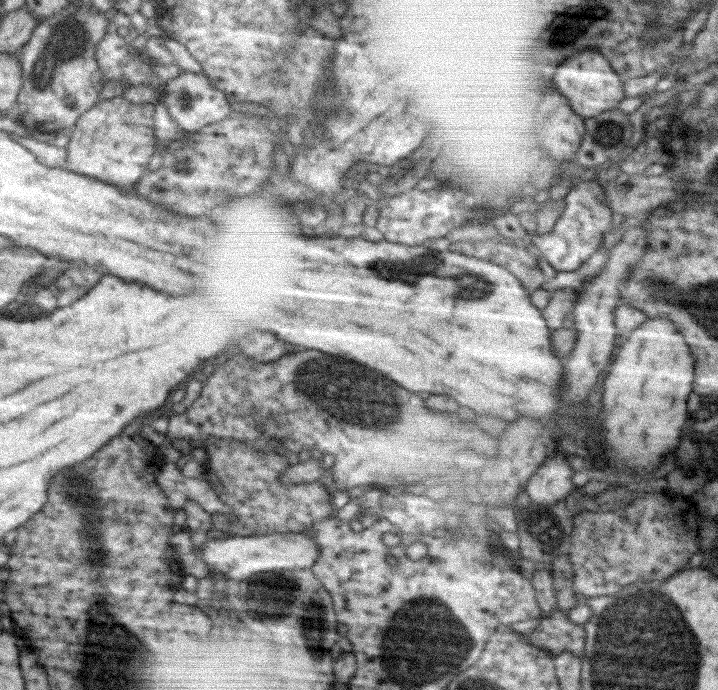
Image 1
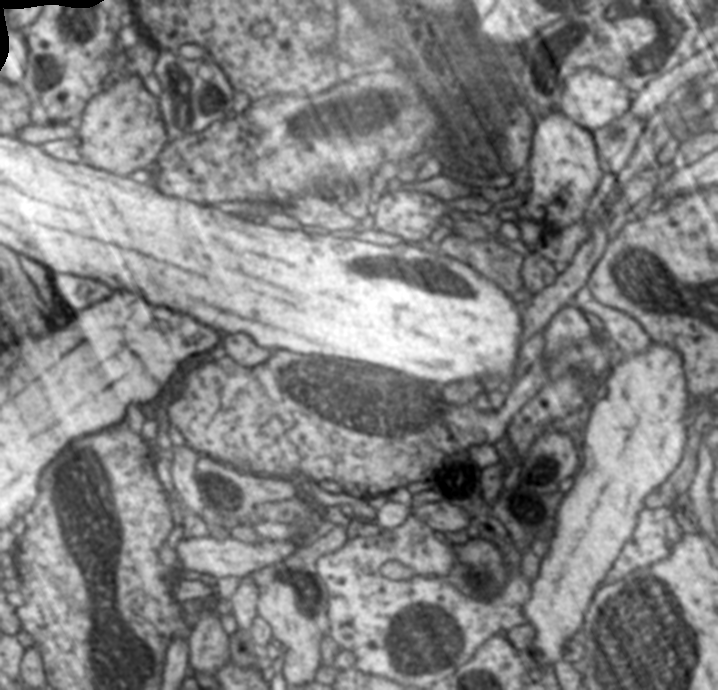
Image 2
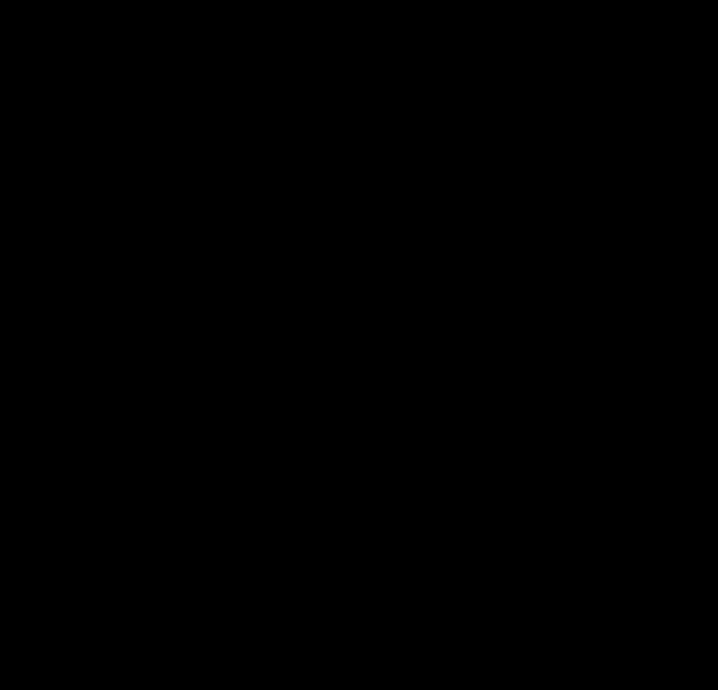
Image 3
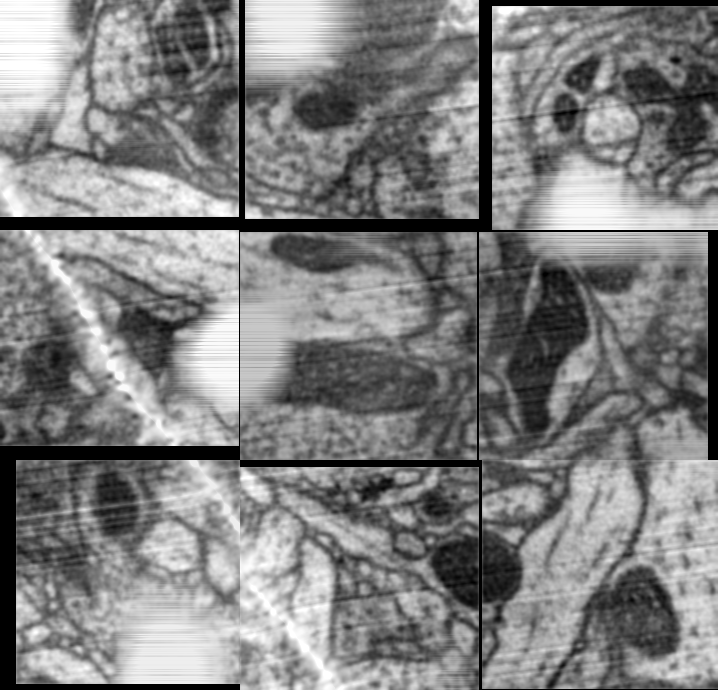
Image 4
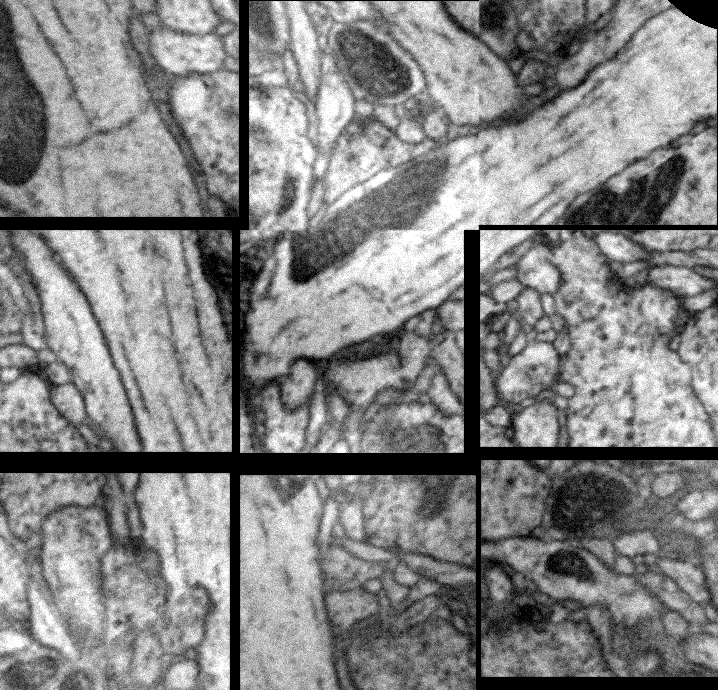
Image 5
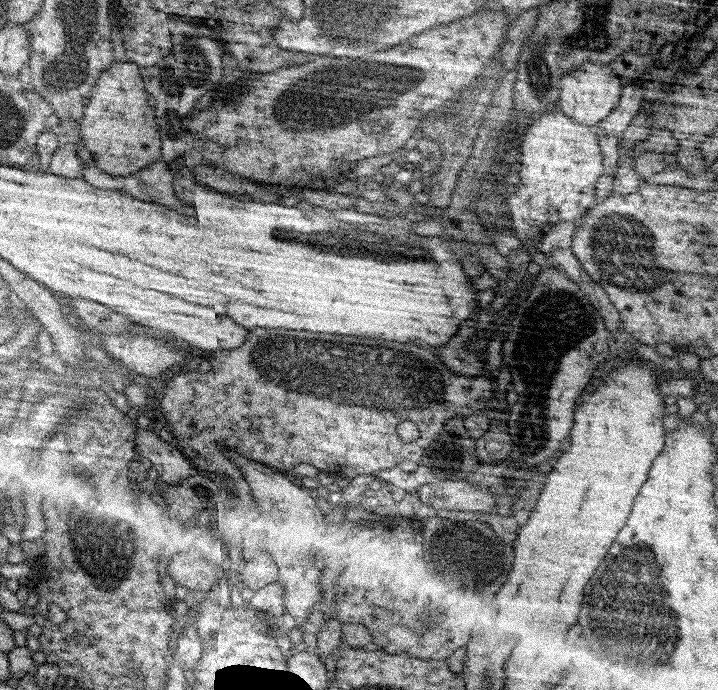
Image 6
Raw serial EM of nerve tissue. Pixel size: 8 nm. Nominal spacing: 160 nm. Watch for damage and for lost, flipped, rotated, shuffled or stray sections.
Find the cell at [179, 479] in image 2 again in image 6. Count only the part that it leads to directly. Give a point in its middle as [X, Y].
[175, 468]

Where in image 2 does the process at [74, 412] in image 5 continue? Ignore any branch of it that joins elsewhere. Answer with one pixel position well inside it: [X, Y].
[195, 94]

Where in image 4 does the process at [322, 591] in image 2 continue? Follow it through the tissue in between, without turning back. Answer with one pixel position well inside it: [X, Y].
[277, 551]

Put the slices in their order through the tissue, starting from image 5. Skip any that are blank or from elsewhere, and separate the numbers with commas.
5, 1, 2, 6, 4

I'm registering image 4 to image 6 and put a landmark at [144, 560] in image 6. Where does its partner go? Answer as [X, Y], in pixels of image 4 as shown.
[155, 543]

